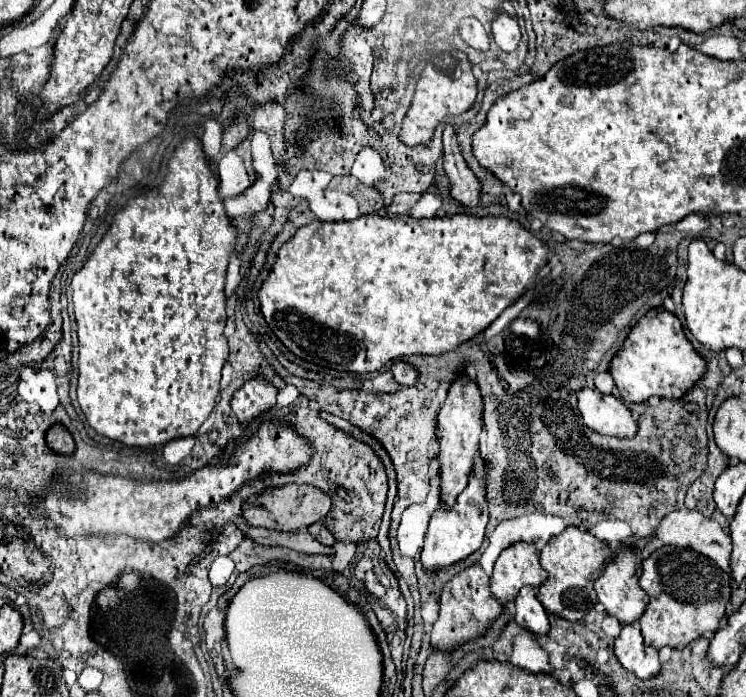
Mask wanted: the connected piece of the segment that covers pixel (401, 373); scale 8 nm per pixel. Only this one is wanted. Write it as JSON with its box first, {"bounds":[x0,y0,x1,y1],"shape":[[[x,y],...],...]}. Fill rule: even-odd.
{"bounds":[392,361,418,387],"shape":[[[396,361],[396,363],[392,365],[392,373],[394,373],[394,379],[396,379],[402,387],[414,385],[414,383],[416,383],[416,377],[418,377],[418,371],[416,371],[412,365],[404,363],[404,361]]]}

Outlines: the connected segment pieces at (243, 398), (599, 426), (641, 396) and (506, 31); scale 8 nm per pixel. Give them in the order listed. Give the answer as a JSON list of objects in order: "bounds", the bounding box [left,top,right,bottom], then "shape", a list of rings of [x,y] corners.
[{"bounds":[230,379,278,429],"shape":[[[252,379],[252,381],[246,381],[232,395],[230,405],[232,405],[232,411],[236,413],[242,429],[246,429],[256,417],[264,415],[266,411],[270,411],[274,407],[276,393],[278,393],[278,389],[272,383]]]},{"bounds":[576,387,636,439],"shape":[[[584,387],[576,397],[580,415],[590,429],[620,439],[636,435],[636,421],[632,419],[628,407],[614,395],[604,395],[598,389]]]},{"bounds":[610,307,706,403],"shape":[[[664,307],[650,309],[630,329],[622,347],[610,361],[610,375],[624,403],[642,403],[648,397],[682,397],[706,371],[706,361],[686,339],[678,317]]]},{"bounds":[490,11,520,51],"shape":[[[498,11],[494,21],[490,23],[490,27],[492,27],[494,41],[502,51],[514,51],[518,47],[518,43],[520,43],[520,27],[518,27],[516,17],[508,15],[506,11]]]}]

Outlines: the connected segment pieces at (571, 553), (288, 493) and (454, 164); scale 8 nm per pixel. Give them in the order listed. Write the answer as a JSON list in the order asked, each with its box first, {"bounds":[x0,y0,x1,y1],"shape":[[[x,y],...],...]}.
[{"bounds":[538,527,612,621],"shape":[[[566,527],[560,535],[552,537],[540,551],[540,563],[548,571],[548,579],[542,587],[538,587],[538,601],[544,605],[546,611],[566,621],[582,619],[598,603],[592,583],[604,573],[610,559],[612,549],[608,547],[608,543],[596,539],[586,529]]]},{"bounds":[242,485,332,531],"shape":[[[284,485],[276,489],[268,489],[260,495],[260,505],[256,503],[244,503],[242,505],[242,517],[252,527],[264,527],[264,529],[278,529],[278,531],[298,531],[304,529],[316,521],[324,521],[326,513],[330,511],[332,501],[330,495],[312,487],[312,485]]]},{"bounds":[442,125,480,207],"shape":[[[446,125],[442,133],[442,155],[444,155],[444,173],[450,181],[450,197],[464,207],[478,207],[480,203],[480,181],[468,169],[460,149],[456,127]]]}]

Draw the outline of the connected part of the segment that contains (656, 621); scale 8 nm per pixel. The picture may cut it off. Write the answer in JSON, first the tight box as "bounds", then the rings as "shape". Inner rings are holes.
{"bounds":[638,545,730,649],"shape":[[[670,545],[656,549],[644,559],[642,569],[640,587],[648,593],[650,601],[638,625],[646,645],[656,649],[686,647],[706,633],[716,633],[720,619],[726,615],[726,603],[730,601],[730,575],[726,571],[692,549]]]}

